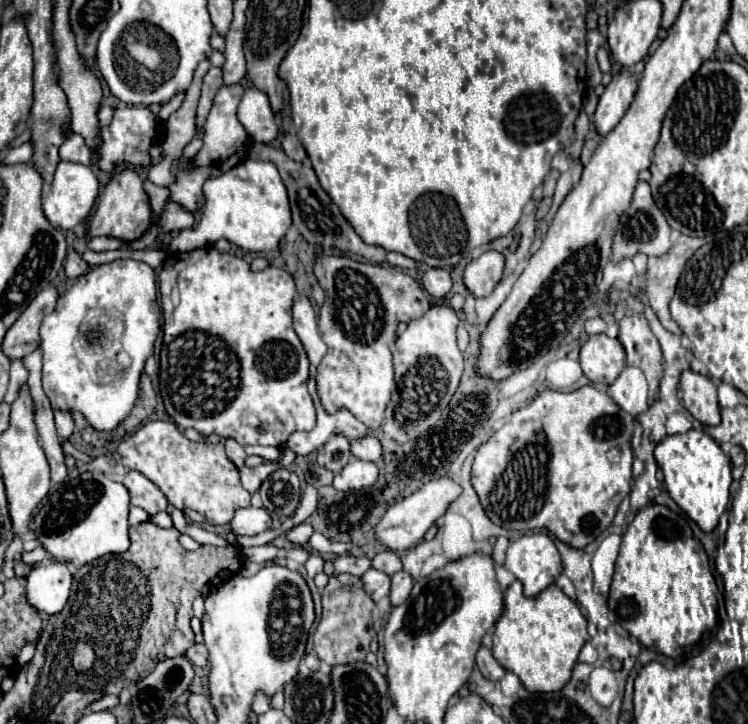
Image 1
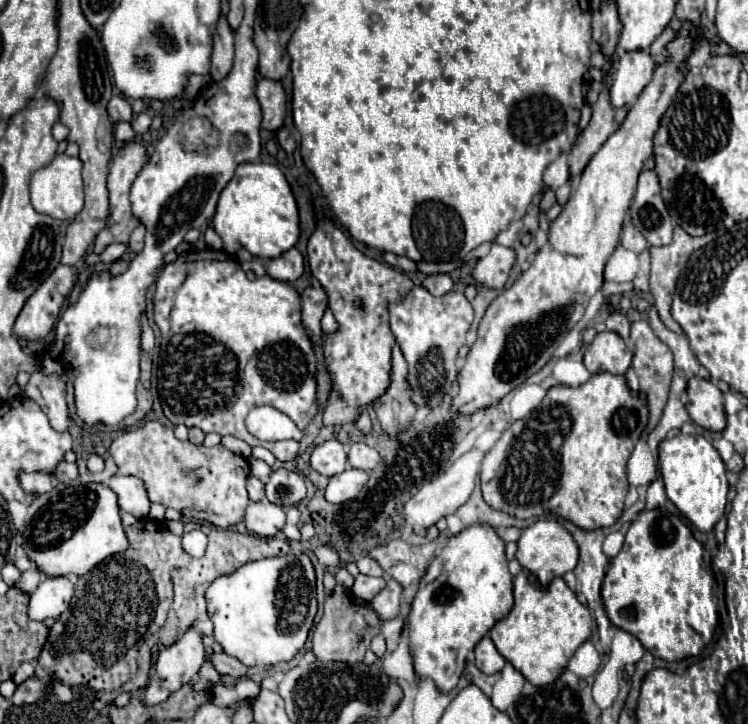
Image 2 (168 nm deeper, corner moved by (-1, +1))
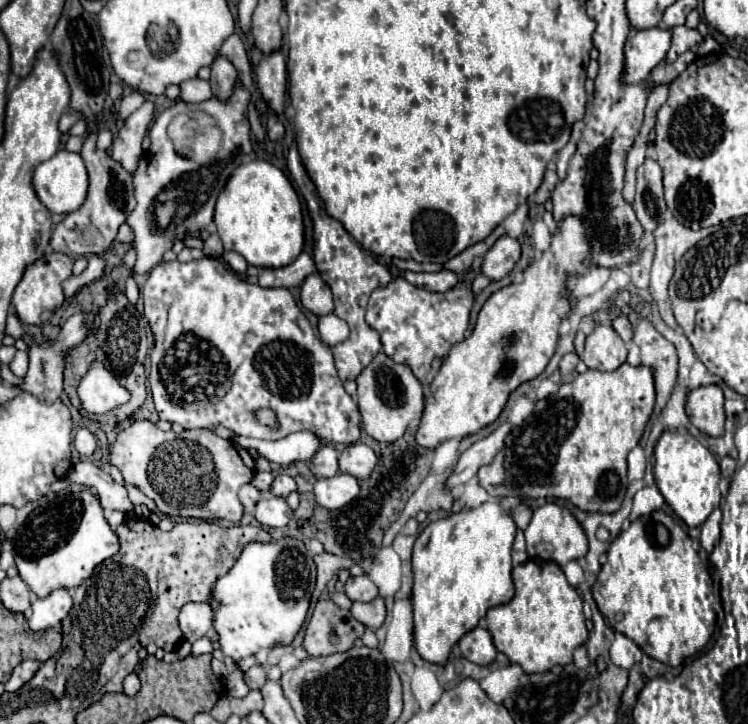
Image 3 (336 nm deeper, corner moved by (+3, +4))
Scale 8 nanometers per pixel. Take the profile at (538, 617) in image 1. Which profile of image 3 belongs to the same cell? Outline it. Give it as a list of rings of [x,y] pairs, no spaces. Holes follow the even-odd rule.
[[[530,559],[512,569],[512,579],[516,595],[508,603],[492,607],[484,617],[496,649],[512,663],[518,663],[524,673],[544,673],[554,665],[572,663],[574,649],[588,639],[588,629],[582,613],[582,597],[566,581],[560,565]]]

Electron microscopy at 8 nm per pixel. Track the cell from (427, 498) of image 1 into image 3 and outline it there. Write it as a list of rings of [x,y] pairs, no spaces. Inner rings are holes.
[[[502,423],[494,433],[490,433],[488,437],[474,443],[468,451],[464,451],[462,457],[458,459],[458,465],[456,465],[454,473],[448,477],[448,489],[470,481],[472,477],[476,477],[476,473],[482,465],[492,463],[496,453],[504,447],[504,439],[510,431],[512,431],[512,425]]]

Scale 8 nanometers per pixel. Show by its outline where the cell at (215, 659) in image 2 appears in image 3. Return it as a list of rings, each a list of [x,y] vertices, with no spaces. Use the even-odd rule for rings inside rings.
[[[254,665],[244,673],[244,681],[250,689],[262,689],[262,685],[266,683],[266,669],[262,665]]]

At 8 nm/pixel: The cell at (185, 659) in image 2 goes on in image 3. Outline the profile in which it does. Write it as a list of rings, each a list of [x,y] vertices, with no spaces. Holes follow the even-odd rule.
[[[186,603],[180,609],[180,629],[184,633],[182,643],[178,645],[178,657],[188,657],[190,647],[198,637],[204,637],[212,629],[214,611],[208,603]]]

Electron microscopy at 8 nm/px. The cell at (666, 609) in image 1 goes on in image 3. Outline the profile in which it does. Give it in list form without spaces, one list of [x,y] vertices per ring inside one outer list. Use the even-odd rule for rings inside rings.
[[[654,511],[652,515],[636,519],[610,543],[608,561],[602,565],[602,571],[592,587],[592,595],[600,613],[608,619],[608,625],[614,631],[632,639],[652,659],[672,667],[678,667],[684,659],[700,653],[710,641],[716,622],[720,626],[725,620],[721,604],[715,607],[716,613],[712,609],[712,579],[692,547],[692,539],[664,511]]]

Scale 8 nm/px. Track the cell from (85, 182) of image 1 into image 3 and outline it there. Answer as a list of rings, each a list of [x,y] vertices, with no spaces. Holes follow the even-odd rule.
[[[60,149],[54,157],[50,157],[48,161],[40,163],[34,169],[32,183],[34,183],[38,199],[48,207],[50,213],[68,215],[68,213],[80,209],[86,199],[86,191],[88,191],[88,175],[86,175],[86,167],[84,167],[80,153],[70,153],[66,149]]]

